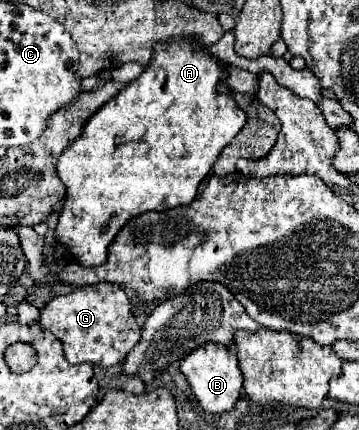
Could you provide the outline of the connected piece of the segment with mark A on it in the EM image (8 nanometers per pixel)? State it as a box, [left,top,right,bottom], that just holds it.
[55,40,245,266]

